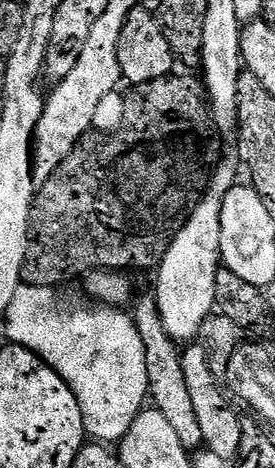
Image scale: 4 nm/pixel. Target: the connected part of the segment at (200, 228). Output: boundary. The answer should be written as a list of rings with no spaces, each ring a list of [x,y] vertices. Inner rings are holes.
[[[217,165],[208,193],[200,201],[200,206],[194,208],[182,232],[174,236],[174,244],[170,244],[166,256],[160,262],[158,273],[155,275],[157,278],[154,297],[158,304],[158,312],[162,316],[162,324],[166,324],[166,332],[170,332],[170,336],[178,344],[191,343],[199,335],[205,320],[213,317],[214,314],[216,277],[222,269],[220,256],[222,204],[237,181],[235,172],[224,165]]]

